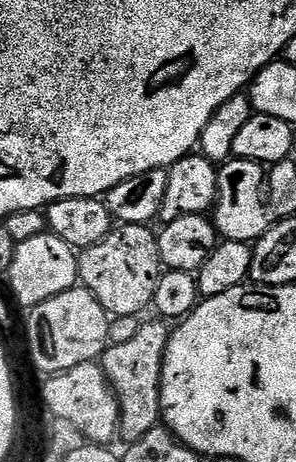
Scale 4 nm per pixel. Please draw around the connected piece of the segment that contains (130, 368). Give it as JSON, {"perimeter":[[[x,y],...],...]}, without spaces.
{"perimeter":[[[141,322],[140,329],[129,341],[125,344],[112,342],[101,356],[104,377],[107,378],[119,403],[118,434],[127,445],[145,437],[145,433],[149,433],[161,423],[159,382],[163,376],[163,358],[169,338],[169,327],[166,322],[154,322]]]}

